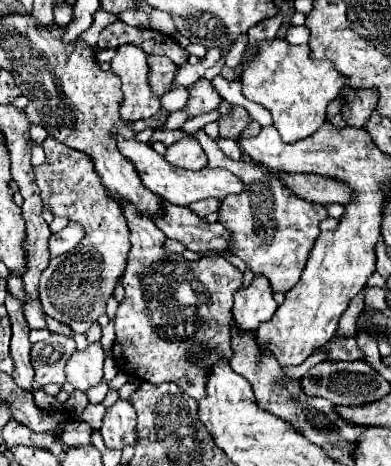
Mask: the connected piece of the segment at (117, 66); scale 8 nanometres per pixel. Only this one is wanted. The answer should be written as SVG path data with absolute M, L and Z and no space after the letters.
M124 44L116 48L114 58L110 60L110 70L116 72L122 80L124 104L122 118L124 120L144 120L152 118L160 110L160 98L150 92L146 82L148 54L142 52L134 44Z

